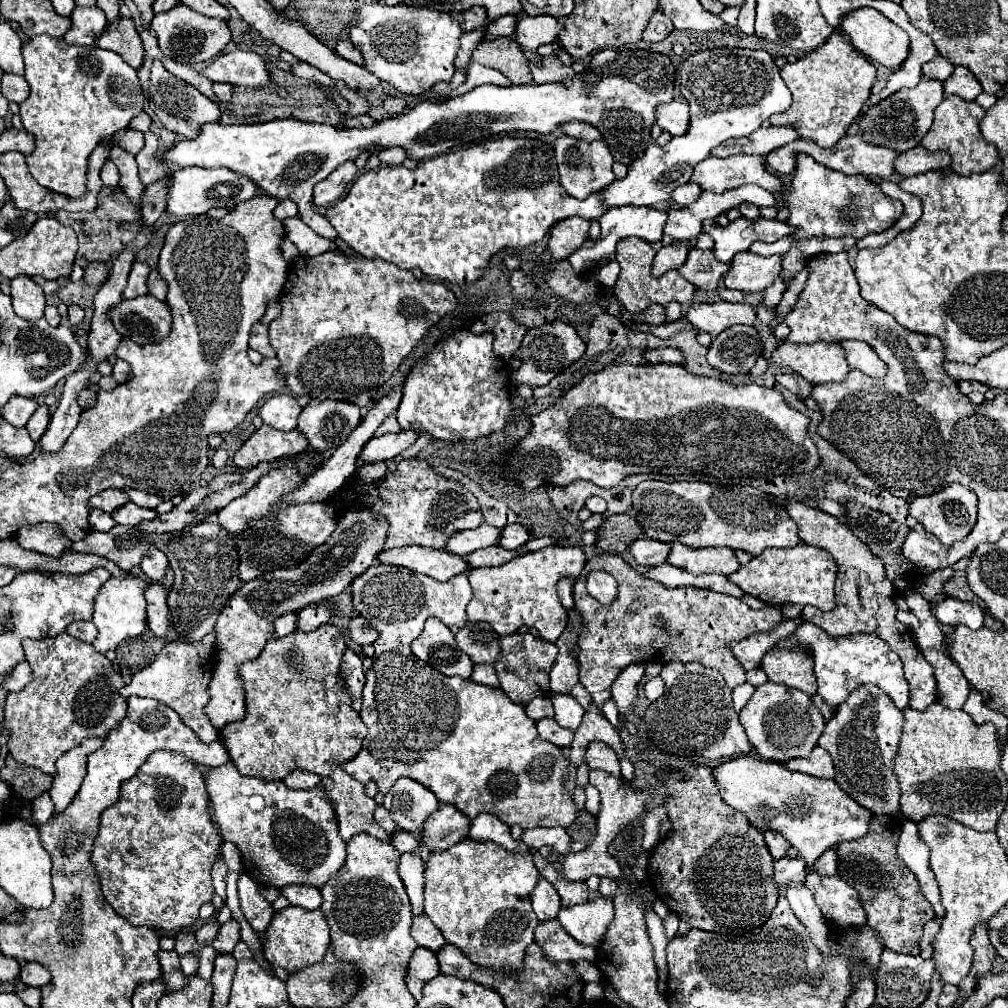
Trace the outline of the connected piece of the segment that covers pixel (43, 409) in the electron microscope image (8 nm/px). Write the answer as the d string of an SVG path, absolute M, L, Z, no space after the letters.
M40 405L40 407L32 413L26 429L28 429L28 433L30 433L30 437L32 437L34 441L40 441L40 437L44 435L48 423L50 423L50 411L48 411L46 405Z

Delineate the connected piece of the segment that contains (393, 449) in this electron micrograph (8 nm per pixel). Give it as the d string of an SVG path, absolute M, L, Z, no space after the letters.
M400 431L400 433L388 433L382 437L372 437L360 451L358 463L378 463L378 461L388 461L400 455L406 447L414 443L418 437L416 431Z

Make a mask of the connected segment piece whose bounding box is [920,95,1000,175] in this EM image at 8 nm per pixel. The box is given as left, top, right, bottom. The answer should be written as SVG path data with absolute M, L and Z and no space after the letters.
M948 95L942 99L942 103L934 111L934 123L930 131L920 141L922 147L930 151L944 151L952 157L950 169L958 175L970 175L970 173L984 173L994 169L1000 163L1000 155L996 151L996 145L990 145L984 141L980 133L980 121L984 119L984 109L974 101L964 101L956 95Z

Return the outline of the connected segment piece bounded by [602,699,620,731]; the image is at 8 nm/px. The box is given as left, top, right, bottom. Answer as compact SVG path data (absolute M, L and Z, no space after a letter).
M609 699L608 701L606 701L606 703L604 703L602 707L602 712L604 716L607 718L607 720L613 726L615 726L616 729L619 731L619 727L618 727L618 724L620 724L620 720L618 717L619 713L618 713L616 704L612 699Z

